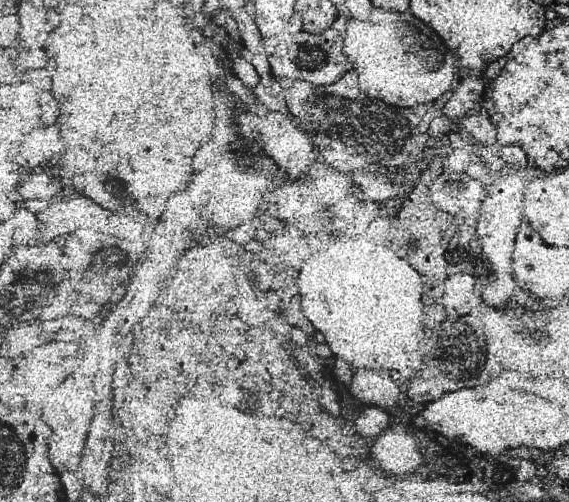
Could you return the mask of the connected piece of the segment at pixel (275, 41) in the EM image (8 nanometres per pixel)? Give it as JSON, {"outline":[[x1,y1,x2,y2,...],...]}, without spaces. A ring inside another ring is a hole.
{"outline":[[339,17,327,31,321,31,317,35,309,31,299,31,295,35,289,35,285,29,279,31,279,35,269,35,265,39,265,55,273,77,277,79,287,77,291,81,303,79,311,85,327,85,337,81,343,73,351,71,351,59,347,59,347,55,343,53,345,31,347,31,347,21]]}

